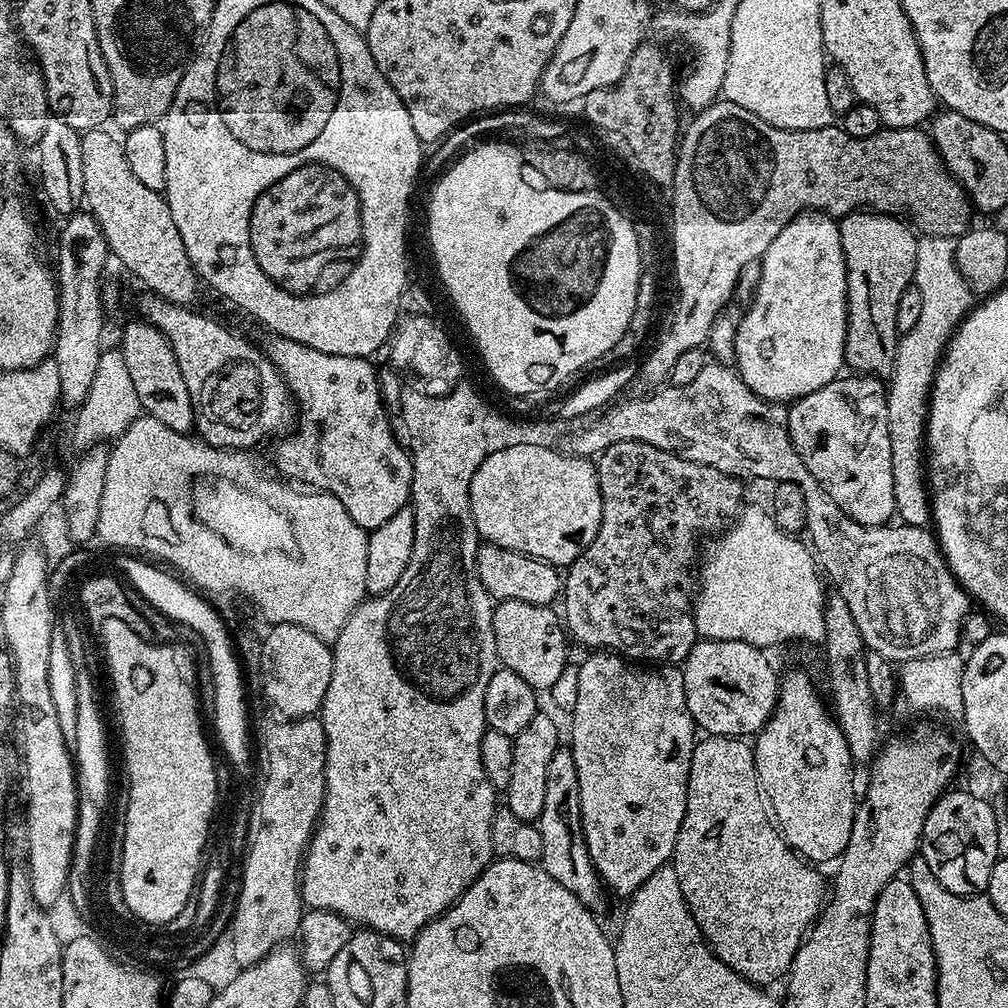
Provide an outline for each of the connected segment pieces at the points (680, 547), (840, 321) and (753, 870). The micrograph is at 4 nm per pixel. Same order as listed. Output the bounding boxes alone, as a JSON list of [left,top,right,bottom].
[[562,440,744,666],[734,210,848,402],[670,735,826,986]]

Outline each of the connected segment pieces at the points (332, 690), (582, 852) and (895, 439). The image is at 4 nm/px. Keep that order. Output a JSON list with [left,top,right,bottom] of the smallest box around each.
[[301,383,498,942],[538,747,606,910],[886,235,974,527]]

